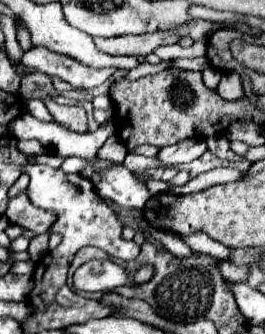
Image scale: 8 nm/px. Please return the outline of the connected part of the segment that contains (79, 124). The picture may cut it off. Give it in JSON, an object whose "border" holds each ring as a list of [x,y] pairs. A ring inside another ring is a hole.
{"border":[[[51,97],[43,100],[45,107],[49,109],[49,113],[55,117],[57,123],[61,123],[63,127],[75,131],[75,133],[87,133],[87,113],[73,105],[73,107],[65,107],[65,105],[57,105]]]}

